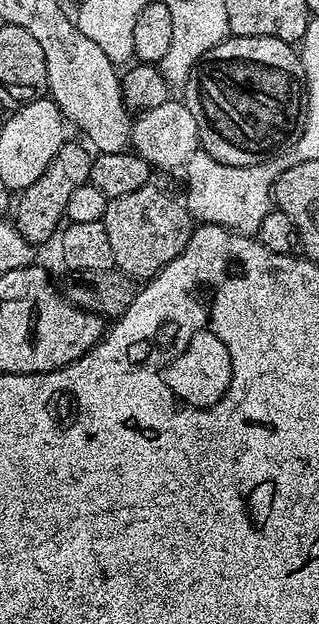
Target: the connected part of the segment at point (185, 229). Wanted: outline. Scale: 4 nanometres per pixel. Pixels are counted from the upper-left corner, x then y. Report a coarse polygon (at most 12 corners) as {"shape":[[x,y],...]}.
{"shape":[[156,183],[111,198],[117,270],[151,279],[190,243],[194,218]]}

